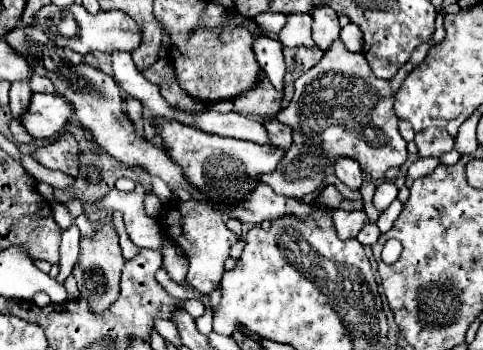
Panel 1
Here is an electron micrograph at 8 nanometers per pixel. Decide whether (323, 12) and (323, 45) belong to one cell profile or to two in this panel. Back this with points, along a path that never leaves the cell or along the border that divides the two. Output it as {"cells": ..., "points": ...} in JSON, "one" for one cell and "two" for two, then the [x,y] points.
{"cells":"one","points":[[328,29]]}

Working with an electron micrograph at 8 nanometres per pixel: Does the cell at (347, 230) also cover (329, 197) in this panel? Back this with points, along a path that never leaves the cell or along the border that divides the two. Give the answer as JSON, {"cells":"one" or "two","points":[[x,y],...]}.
{"cells":"two","points":[[327,209],[343,209],[344,211],[349,212],[355,210],[363,210]]}

